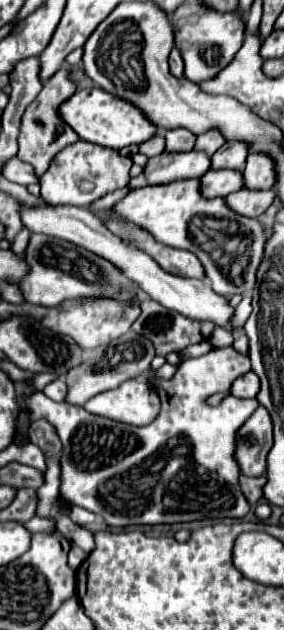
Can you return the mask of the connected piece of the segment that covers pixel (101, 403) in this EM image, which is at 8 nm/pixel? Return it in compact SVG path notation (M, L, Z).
M142 378L128 380L114 390L96 394L84 408L92 414L132 426L148 426L160 414L160 398L152 384Z

